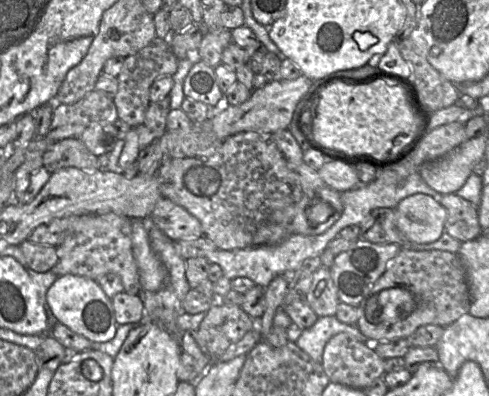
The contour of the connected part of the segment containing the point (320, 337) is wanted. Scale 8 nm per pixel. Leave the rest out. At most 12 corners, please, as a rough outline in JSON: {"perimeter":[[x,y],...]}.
{"perimeter":[[318,317],[294,342],[320,363],[325,344],[338,333],[368,342],[356,325]]}

